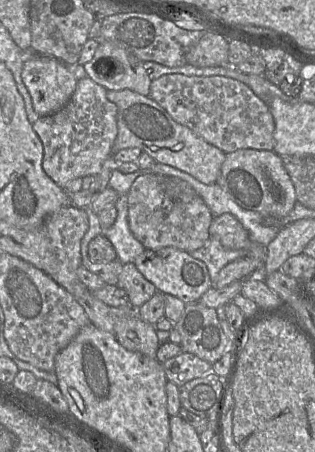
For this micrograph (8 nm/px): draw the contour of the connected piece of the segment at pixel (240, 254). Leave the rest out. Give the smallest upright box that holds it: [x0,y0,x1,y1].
[188,236,248,283]

